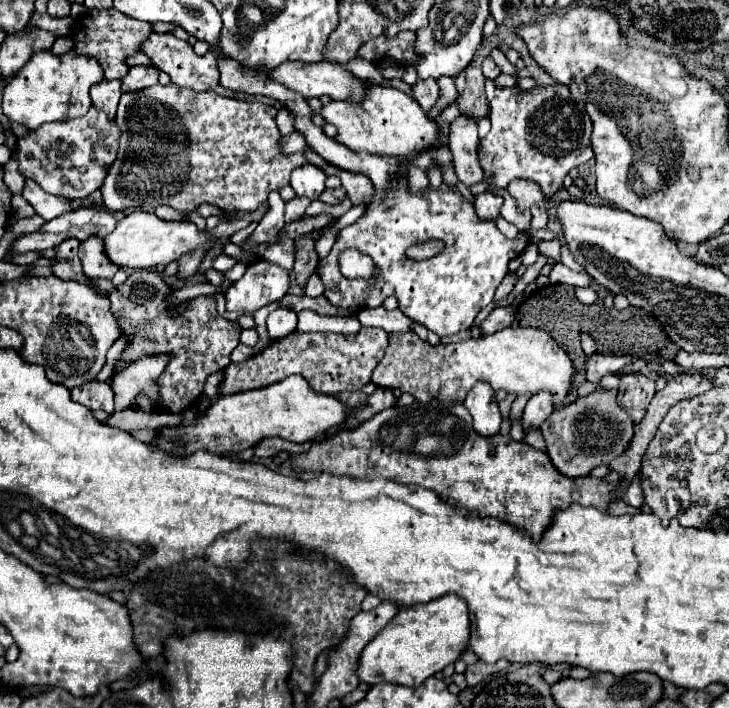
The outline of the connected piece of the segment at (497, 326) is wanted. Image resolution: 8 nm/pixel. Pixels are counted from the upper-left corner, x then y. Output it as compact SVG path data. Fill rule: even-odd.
M498 306L498 308L494 308L494 310L488 314L488 318L480 324L482 334L494 334L494 332L510 326L512 320L514 320L514 314L516 314L516 312L514 312L512 306L506 306L506 308L500 308L500 306Z

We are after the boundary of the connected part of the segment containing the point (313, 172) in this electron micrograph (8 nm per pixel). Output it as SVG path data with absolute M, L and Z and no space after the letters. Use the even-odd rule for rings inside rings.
M307 163L300 168L294 168L290 186L298 196L306 196L310 200L318 200L325 190L326 174L313 164Z

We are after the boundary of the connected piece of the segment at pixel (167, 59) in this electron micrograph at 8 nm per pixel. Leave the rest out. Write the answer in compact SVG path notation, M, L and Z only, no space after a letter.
M150 34L140 44L140 52L144 52L160 72L166 72L176 86L186 86L196 92L198 90L214 90L218 86L216 84L216 76L218 76L216 60L212 60L212 52L208 52L204 56L196 56L188 42L178 40L172 34Z

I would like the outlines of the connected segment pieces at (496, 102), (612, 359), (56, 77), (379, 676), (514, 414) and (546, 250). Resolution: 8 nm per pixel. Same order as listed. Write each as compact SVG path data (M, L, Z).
M486 80L486 98L490 102L490 132L480 140L480 164L484 180L490 180L490 190L506 190L516 180L532 180L550 200L560 188L564 176L574 168L586 164L592 156L592 120L586 116L584 100L572 98L568 86L536 86L536 96L524 96L524 90L496 88Z
M592 354L586 360L586 380L598 384L602 376L606 374L620 374L626 364L632 363L631 356L602 356Z
M40 50L20 68L20 72L14 74L14 78L8 80L2 94L2 112L8 116L8 120L18 122L30 130L36 130L46 122L80 118L92 106L88 94L90 86L102 78L104 72L100 62L92 56L82 56L74 50L54 56L50 50Z
M456 594L440 596L426 604L414 604L410 608L400 608L396 618L388 624L388 628L384 628L368 644L368 648L364 648L360 656L360 664L358 664L358 678L370 686L380 684L380 682L390 682L390 684L402 684L402 686L416 688L426 678L442 672L448 664L454 664L460 658L460 654L466 650L468 638L470 638L470 610L468 610L468 604Z
M521 395L518 396L515 401L512 403L511 411L510 411L510 420L512 423L517 422L521 419L524 407L530 396Z
M550 240L550 242L540 242L538 250L542 254L546 254L548 258L552 258L554 262L560 262L560 242L558 240Z

